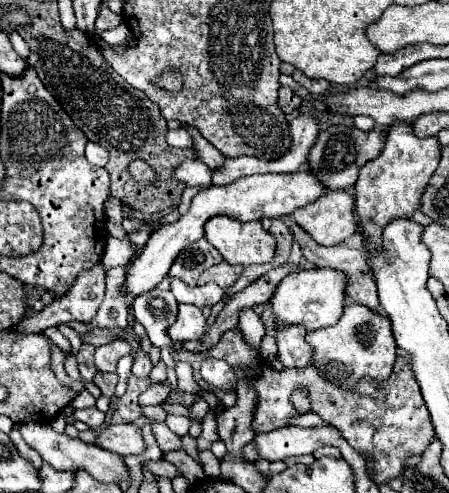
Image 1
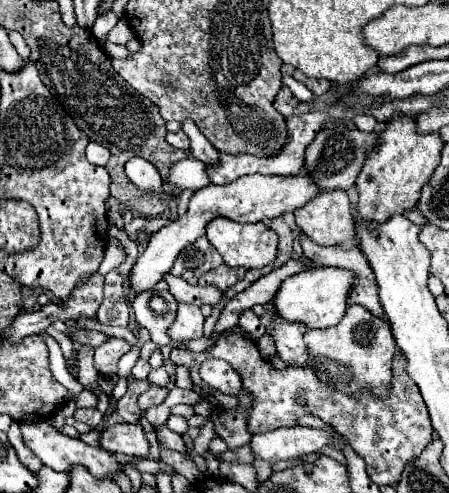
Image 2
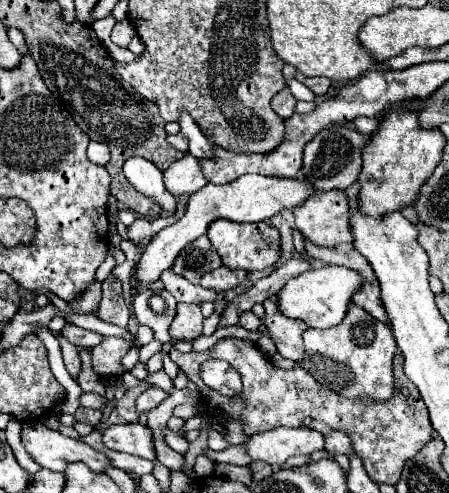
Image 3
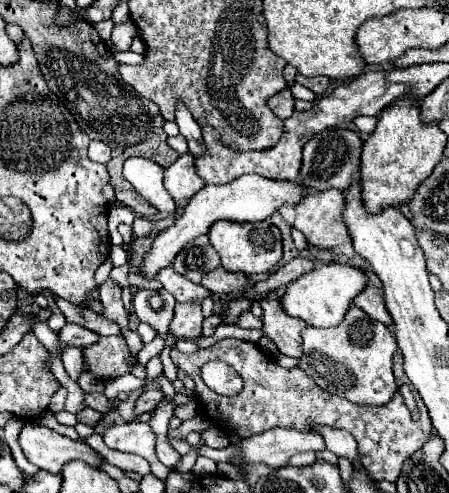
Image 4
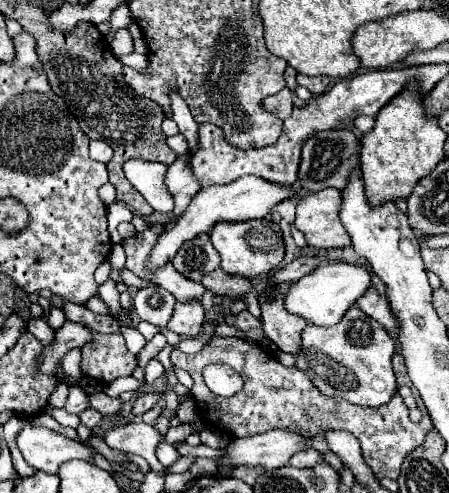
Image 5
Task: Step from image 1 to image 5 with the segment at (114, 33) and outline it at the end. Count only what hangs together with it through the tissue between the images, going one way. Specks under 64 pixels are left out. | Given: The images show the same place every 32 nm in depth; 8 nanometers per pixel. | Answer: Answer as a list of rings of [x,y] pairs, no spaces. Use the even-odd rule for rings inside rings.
[[[124,28],[124,30],[118,30],[114,40],[112,40],[112,52],[116,56],[122,56],[122,54],[132,54],[134,52],[134,44],[132,44],[132,38],[130,38],[130,32]]]

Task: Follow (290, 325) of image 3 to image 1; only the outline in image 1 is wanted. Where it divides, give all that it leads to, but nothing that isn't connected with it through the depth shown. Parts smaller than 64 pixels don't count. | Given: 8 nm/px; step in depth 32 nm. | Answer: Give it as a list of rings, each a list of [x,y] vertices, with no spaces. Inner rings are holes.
[[[300,324],[294,326],[278,326],[276,328],[276,344],[278,344],[278,358],[284,368],[304,368],[312,358],[312,348],[304,340],[306,328]]]

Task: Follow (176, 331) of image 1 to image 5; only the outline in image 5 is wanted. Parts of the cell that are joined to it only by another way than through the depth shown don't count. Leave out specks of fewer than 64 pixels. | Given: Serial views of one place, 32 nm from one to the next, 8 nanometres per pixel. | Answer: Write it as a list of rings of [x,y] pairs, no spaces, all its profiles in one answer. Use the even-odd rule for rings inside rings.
[[[192,300],[192,302],[176,302],[174,314],[168,322],[168,330],[186,336],[186,338],[194,338],[202,332],[202,324],[204,324],[204,308],[200,300]]]

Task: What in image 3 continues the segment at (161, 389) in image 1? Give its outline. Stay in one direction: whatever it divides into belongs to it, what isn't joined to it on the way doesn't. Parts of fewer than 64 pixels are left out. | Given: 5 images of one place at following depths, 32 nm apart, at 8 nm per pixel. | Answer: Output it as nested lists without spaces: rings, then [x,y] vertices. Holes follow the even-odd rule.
[[[152,386],[152,388],[148,388],[146,392],[140,394],[140,398],[136,400],[136,408],[138,408],[140,414],[142,414],[142,412],[148,412],[148,410],[156,408],[156,406],[162,402],[162,398],[166,398],[166,396],[168,396],[168,394],[166,394],[162,388]]]

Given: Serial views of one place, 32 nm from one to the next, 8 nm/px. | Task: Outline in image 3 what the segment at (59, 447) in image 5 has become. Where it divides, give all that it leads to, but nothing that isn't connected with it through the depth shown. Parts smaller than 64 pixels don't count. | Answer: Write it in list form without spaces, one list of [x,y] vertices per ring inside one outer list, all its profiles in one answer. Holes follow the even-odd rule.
[[[40,422],[22,428],[22,446],[36,464],[52,472],[62,472],[70,462],[84,462],[96,472],[104,472],[106,466],[110,466],[110,460],[102,452],[90,448],[82,440],[62,436]]]

